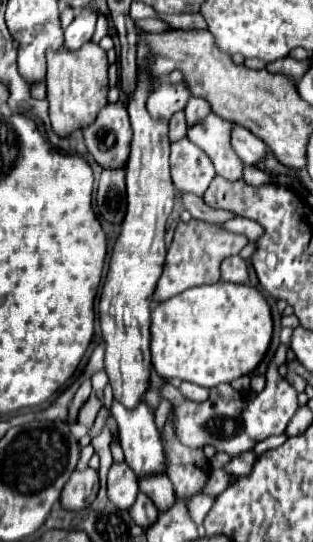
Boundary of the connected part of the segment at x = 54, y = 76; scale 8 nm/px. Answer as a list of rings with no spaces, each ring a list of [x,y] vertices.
[[[87,42],[79,50],[67,50],[61,46],[59,50],[47,50],[47,102],[49,102],[49,118],[51,126],[59,136],[67,136],[77,128],[87,128],[101,106],[107,104],[107,54],[95,44]]]

